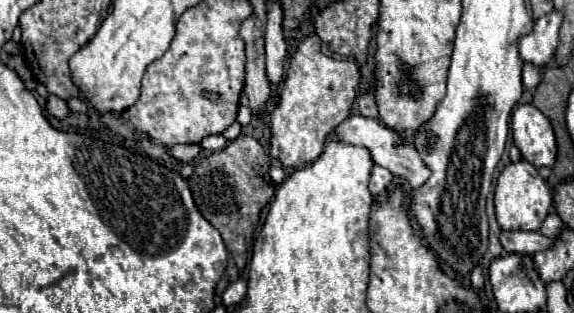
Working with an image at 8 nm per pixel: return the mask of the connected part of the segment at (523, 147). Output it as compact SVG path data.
M516 105L512 111L512 137L522 159L534 167L552 167L556 161L556 139L548 117L534 105Z

